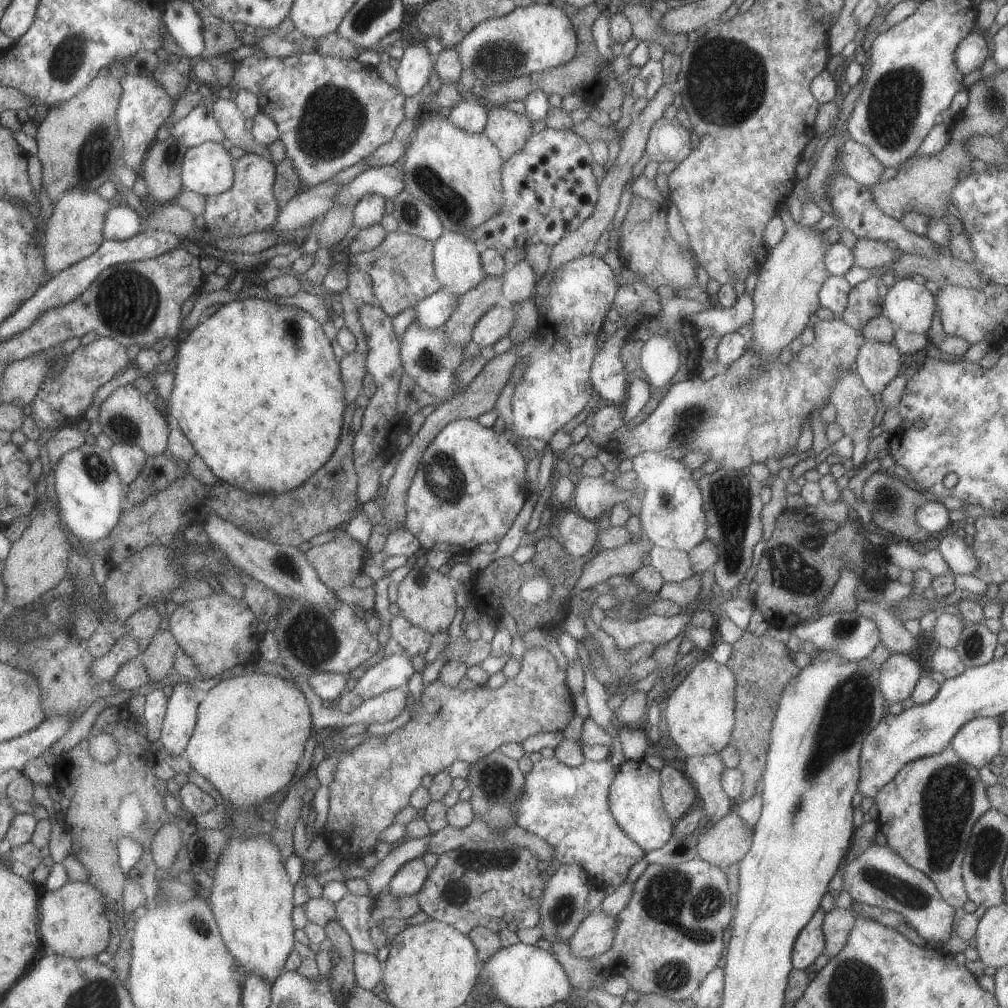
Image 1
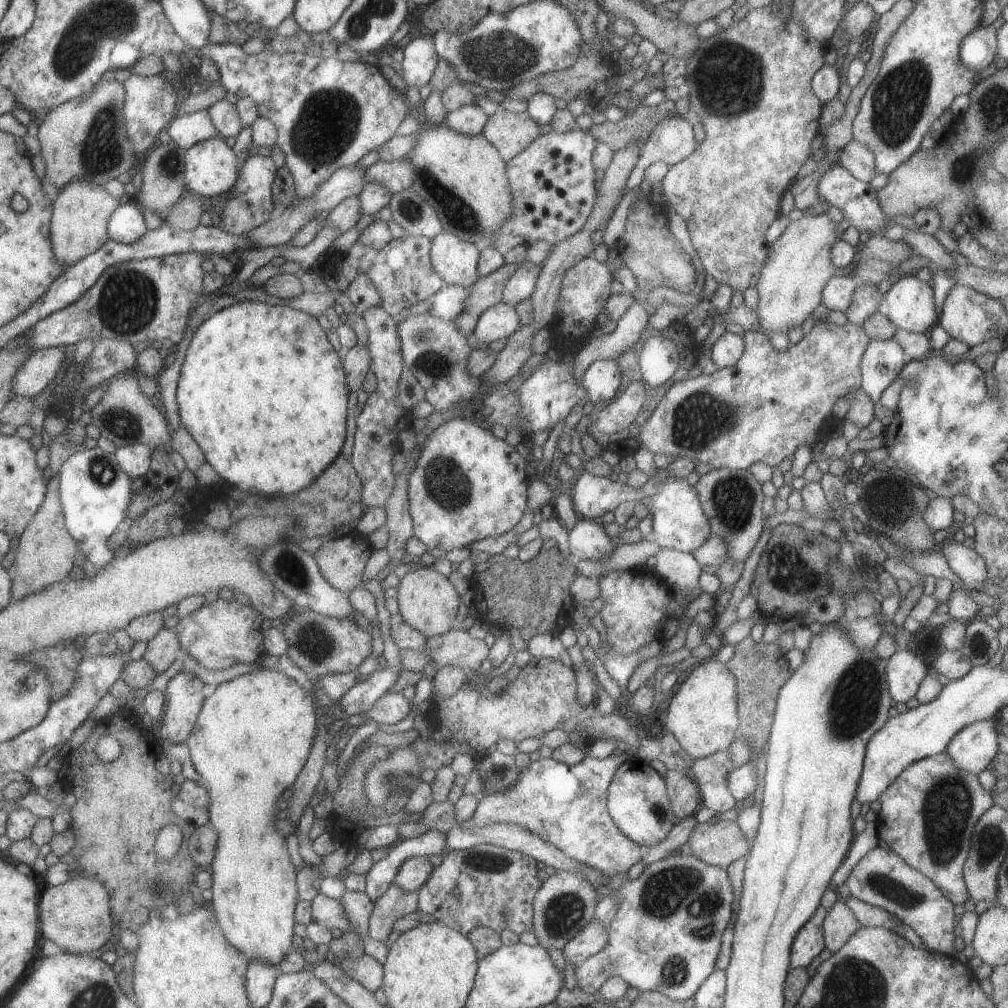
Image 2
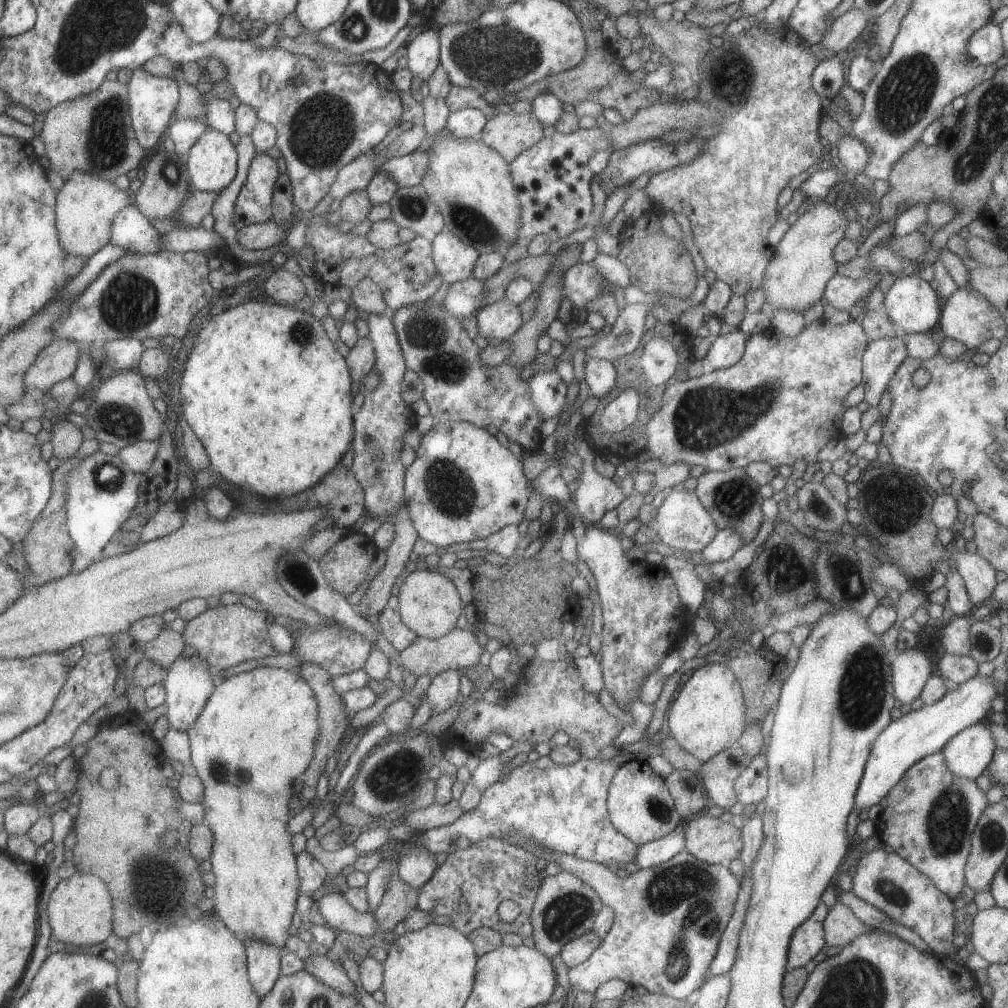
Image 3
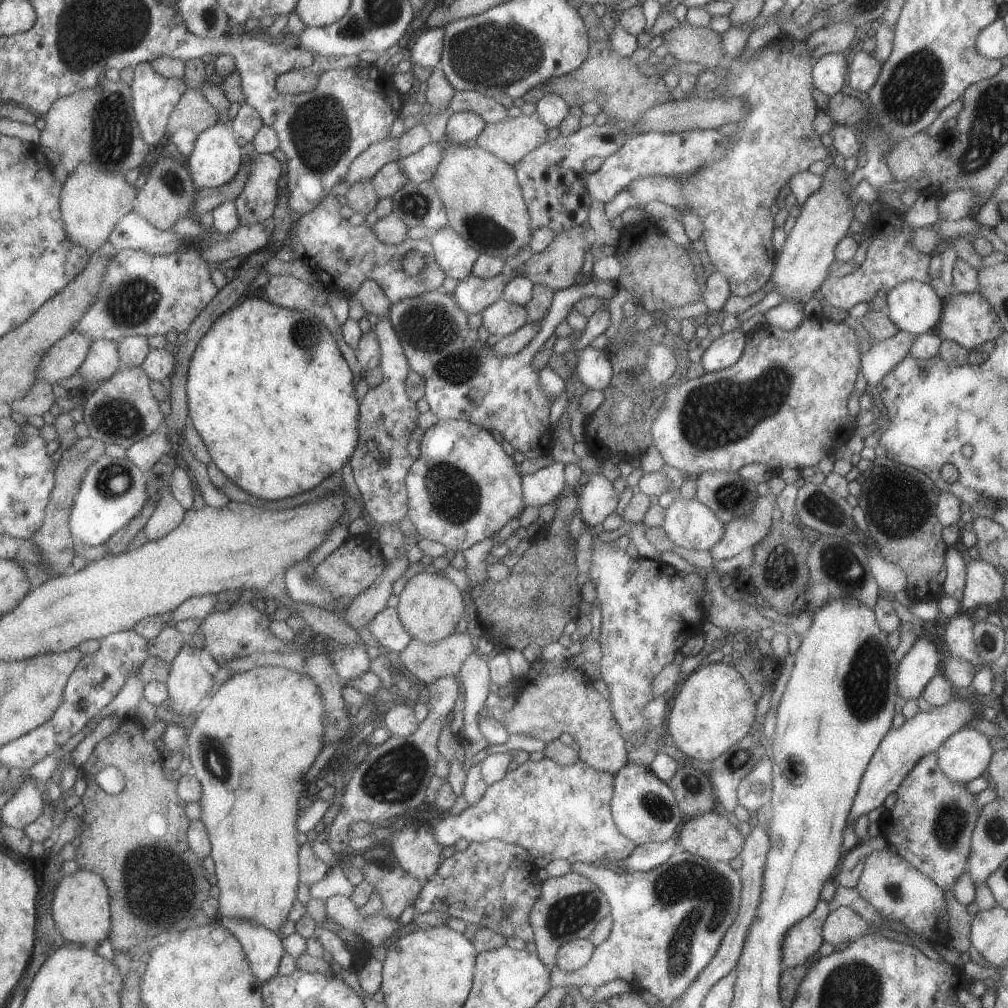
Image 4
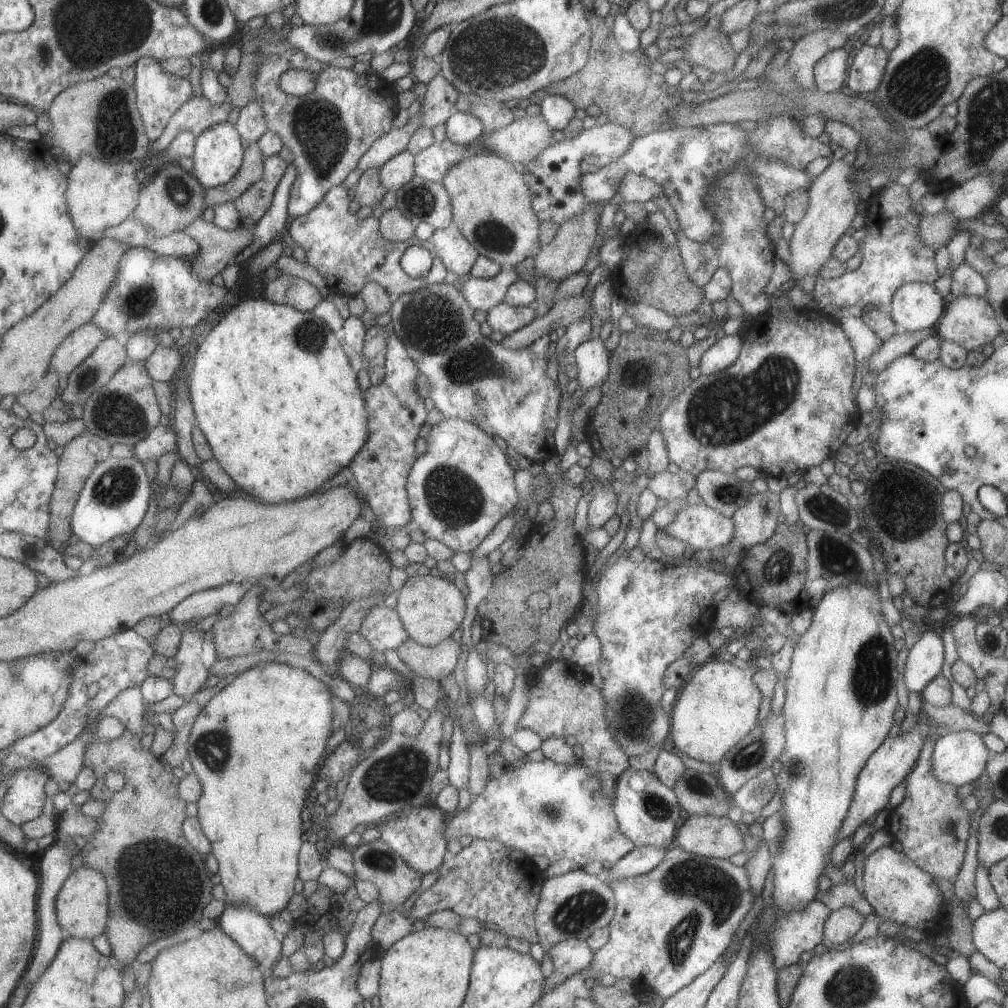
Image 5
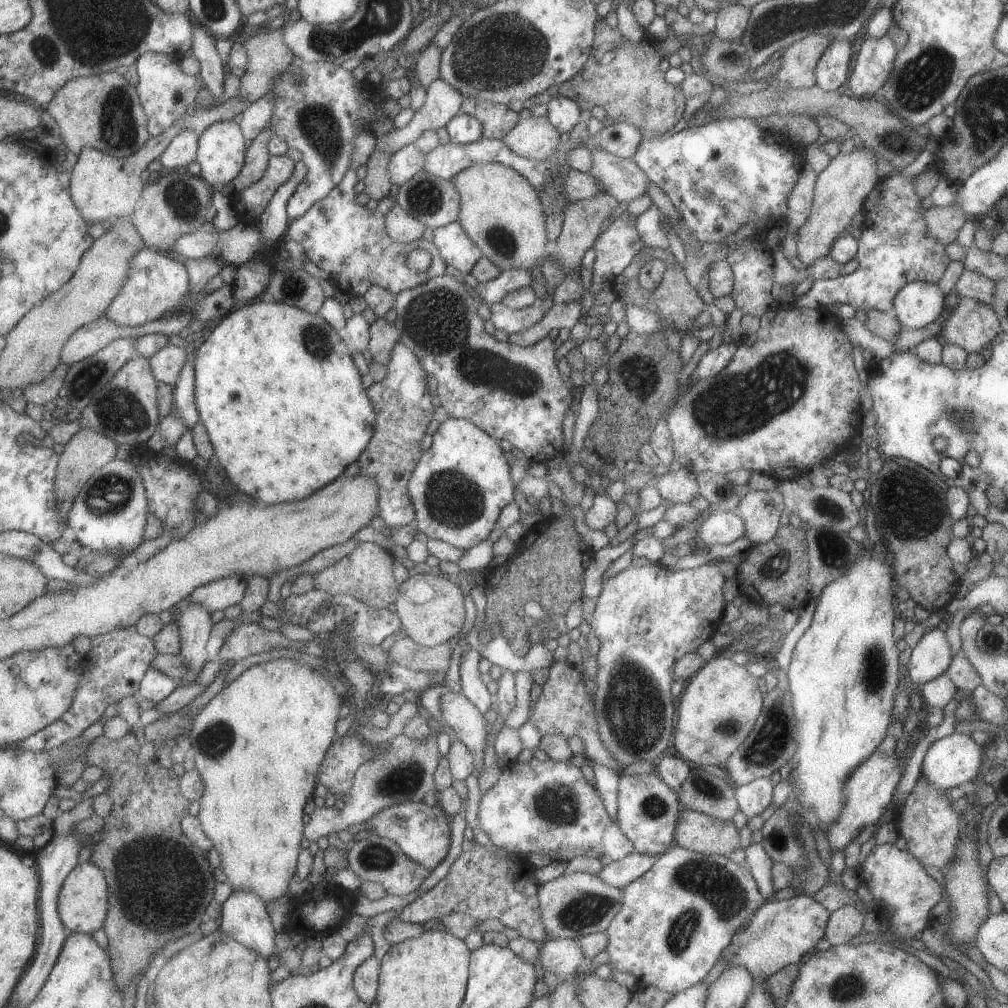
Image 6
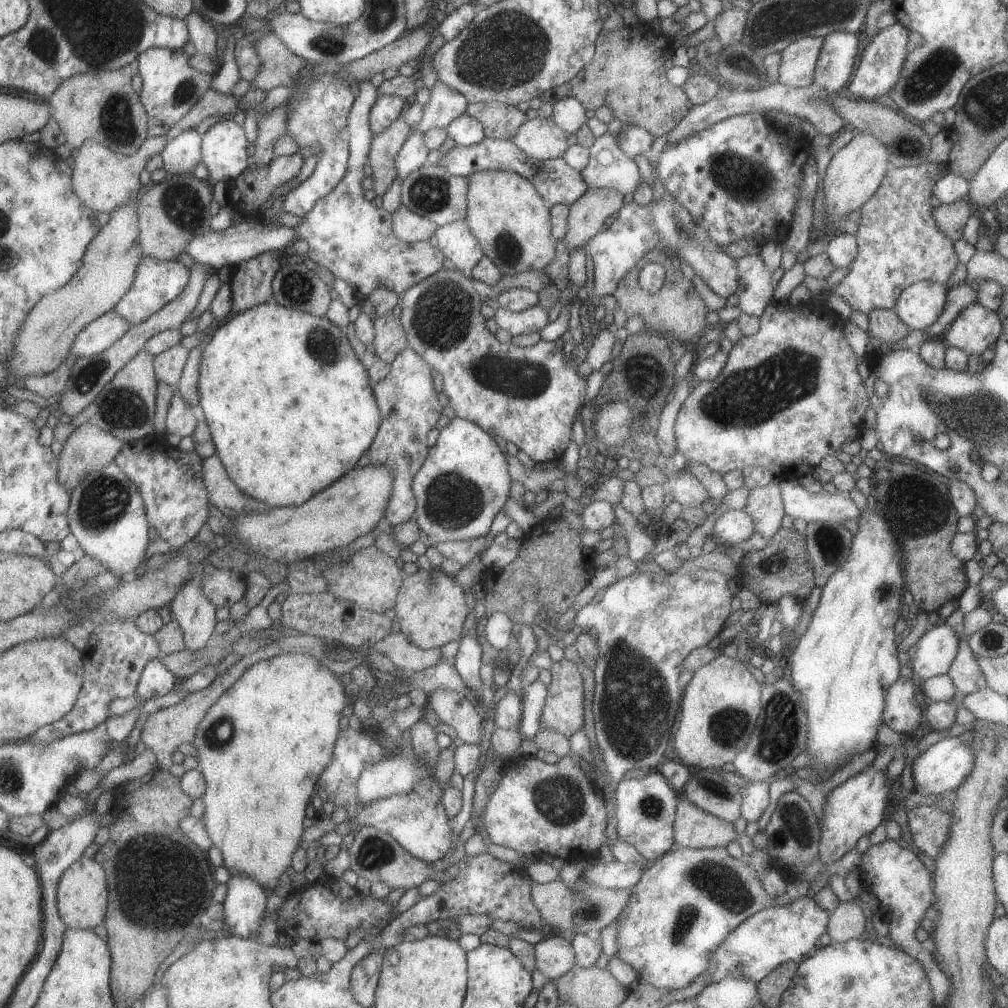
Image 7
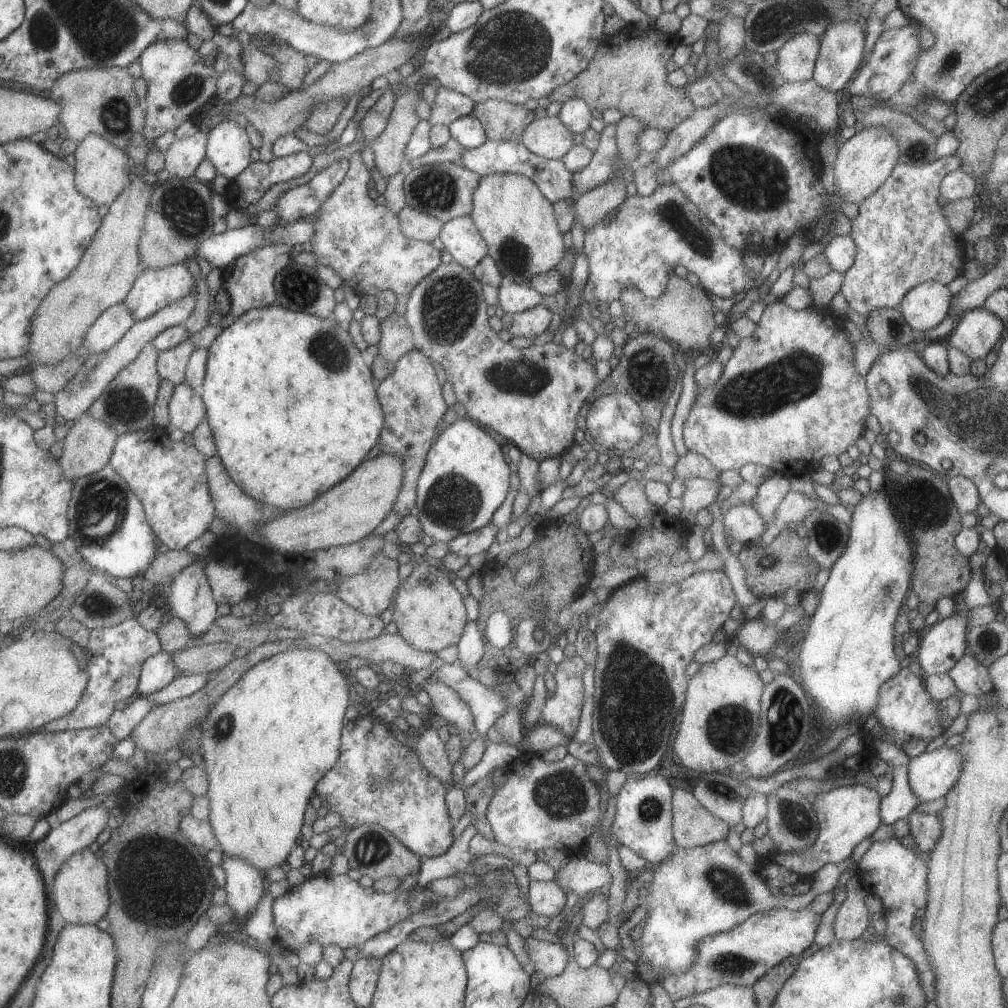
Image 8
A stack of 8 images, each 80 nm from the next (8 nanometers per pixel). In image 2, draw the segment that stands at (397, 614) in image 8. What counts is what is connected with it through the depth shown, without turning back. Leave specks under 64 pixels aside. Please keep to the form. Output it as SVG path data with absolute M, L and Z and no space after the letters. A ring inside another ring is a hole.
M413 566L412 570L400 579L396 589L398 613L411 628L424 637L434 637L458 627L455 614L459 608L460 596L448 577L435 571L432 566Z

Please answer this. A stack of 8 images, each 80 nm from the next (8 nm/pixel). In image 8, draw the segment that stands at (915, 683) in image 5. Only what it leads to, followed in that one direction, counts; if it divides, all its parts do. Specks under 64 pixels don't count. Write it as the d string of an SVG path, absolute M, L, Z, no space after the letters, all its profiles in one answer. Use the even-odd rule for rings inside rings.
M963 590L953 594L953 614L939 619L921 633L917 660L921 676L946 673L967 652L966 617L968 608L963 601Z

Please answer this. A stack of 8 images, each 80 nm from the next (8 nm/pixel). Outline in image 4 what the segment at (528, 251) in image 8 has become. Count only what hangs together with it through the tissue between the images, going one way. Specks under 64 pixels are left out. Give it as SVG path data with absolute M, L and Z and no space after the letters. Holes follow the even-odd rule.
M449 143L445 148L429 182L445 207L447 225L479 255L504 262L514 257L532 233L514 166L473 143Z

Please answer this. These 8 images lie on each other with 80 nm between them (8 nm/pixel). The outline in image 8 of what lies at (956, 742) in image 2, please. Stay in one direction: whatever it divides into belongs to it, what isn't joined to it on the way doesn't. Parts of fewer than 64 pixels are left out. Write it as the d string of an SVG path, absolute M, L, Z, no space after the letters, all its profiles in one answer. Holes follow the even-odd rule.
M954 748L924 751L908 762L908 785L915 798L922 802L945 796L957 777L962 759Z

